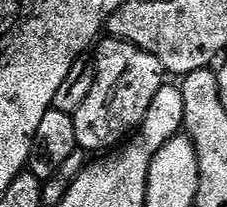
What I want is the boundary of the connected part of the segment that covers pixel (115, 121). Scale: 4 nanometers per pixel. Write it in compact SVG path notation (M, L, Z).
M110 35L98 42L93 60L93 91L89 91L89 99L81 103L73 116L78 148L86 149L91 155L99 155L122 146L138 130L149 107L153 107L157 91L161 91L165 84L165 71L149 51L141 51L141 47Z

